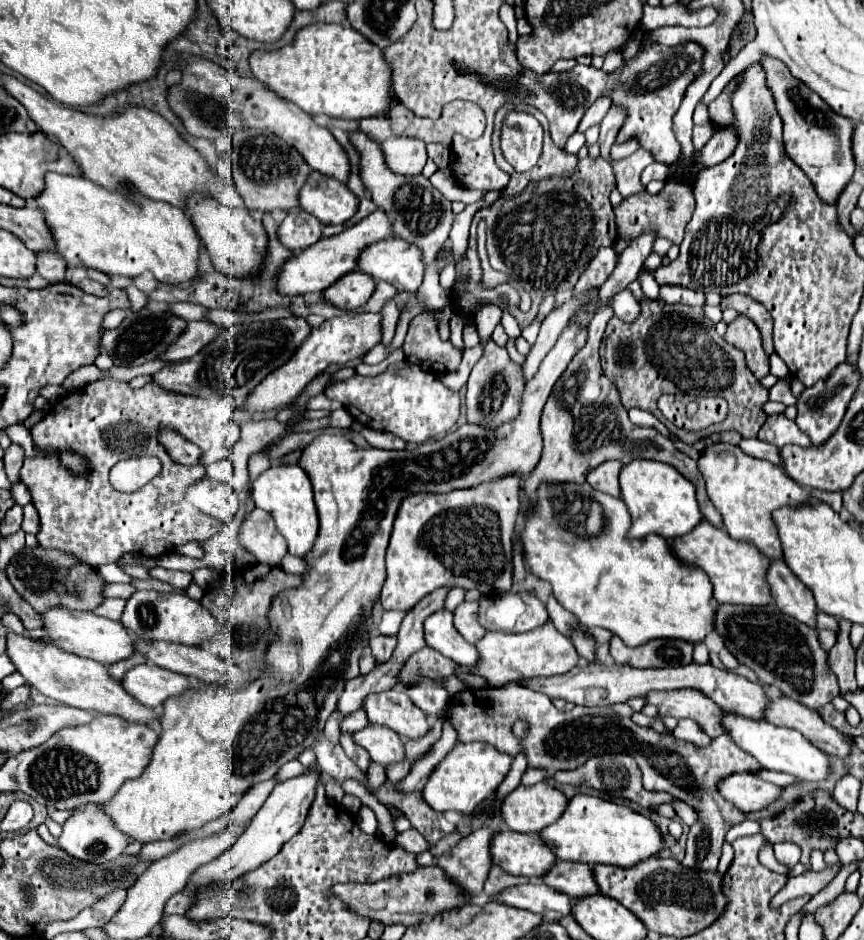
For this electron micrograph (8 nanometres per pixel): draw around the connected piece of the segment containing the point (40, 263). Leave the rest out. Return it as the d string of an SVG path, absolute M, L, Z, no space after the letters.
M42 250L36 252L36 272L46 278L48 282L60 282L64 280L64 272L66 272L66 262L60 258L60 254L52 252L52 250Z

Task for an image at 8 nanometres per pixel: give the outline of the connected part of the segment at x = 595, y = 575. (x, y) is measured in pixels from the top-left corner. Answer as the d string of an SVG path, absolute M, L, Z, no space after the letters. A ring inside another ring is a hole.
M542 482L538 488L534 508L526 514L526 526L518 534L522 544L524 560L534 576L546 580L554 588L554 598L570 610L586 628L606 628L620 636L626 646L638 646L652 638L682 638L690 642L702 642L712 632L714 606L712 606L712 584L708 576L698 568L682 566L670 552L668 542L662 536L644 536L640 540L628 540L630 514L620 498L594 490L588 482ZM590 502L598 502L602 512L608 512L598 534L588 534L584 518L590 512Z

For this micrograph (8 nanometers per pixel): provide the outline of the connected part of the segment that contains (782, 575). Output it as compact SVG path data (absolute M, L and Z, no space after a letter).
M770 560L766 580L774 596L774 604L782 612L794 616L796 620L802 620L804 624L814 626L816 620L814 596L810 596L810 590L794 576L794 572L790 572L784 560Z

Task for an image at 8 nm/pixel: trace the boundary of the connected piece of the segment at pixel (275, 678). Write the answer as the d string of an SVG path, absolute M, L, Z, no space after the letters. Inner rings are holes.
M568 326L560 334L556 346L548 352L534 380L530 380L530 386L524 390L518 420L504 424L502 428L486 430L476 424L464 424L456 432L446 434L442 440L430 440L400 452L358 448L346 436L322 434L302 450L298 464L312 480L320 530L314 548L304 556L308 568L302 574L302 584L282 590L272 598L266 618L274 638L264 656L266 672L258 672L252 682L238 690L232 690L226 684L200 682L200 686L194 686L178 696L170 696L164 702L162 732L152 748L150 764L140 778L126 780L110 802L104 804L106 812L114 818L122 832L126 832L132 840L146 844L150 840L174 838L180 832L200 828L206 822L230 812L248 788L270 780L286 762L294 760L318 740L326 720L336 710L336 702L348 680L360 676L358 660L376 628L374 616L380 588L386 578L384 554L400 500L412 492L450 492L456 488L474 488L486 480L506 474L530 474L542 454L542 408L556 380L562 376L584 342L584 328Z

